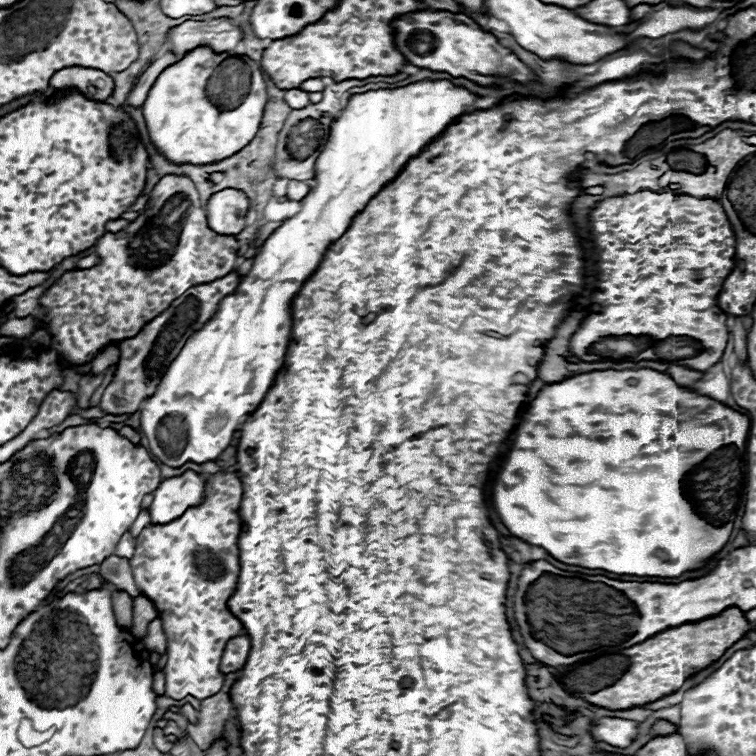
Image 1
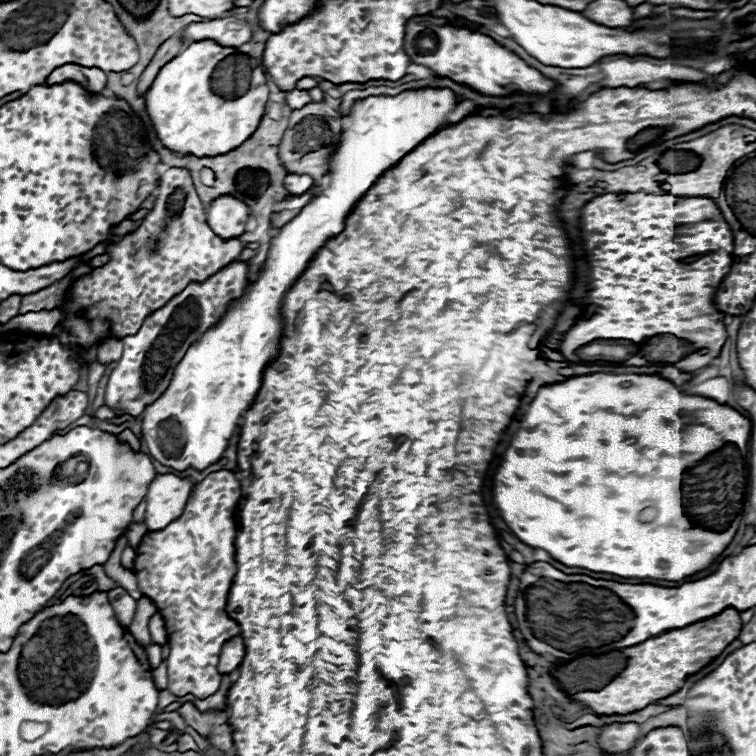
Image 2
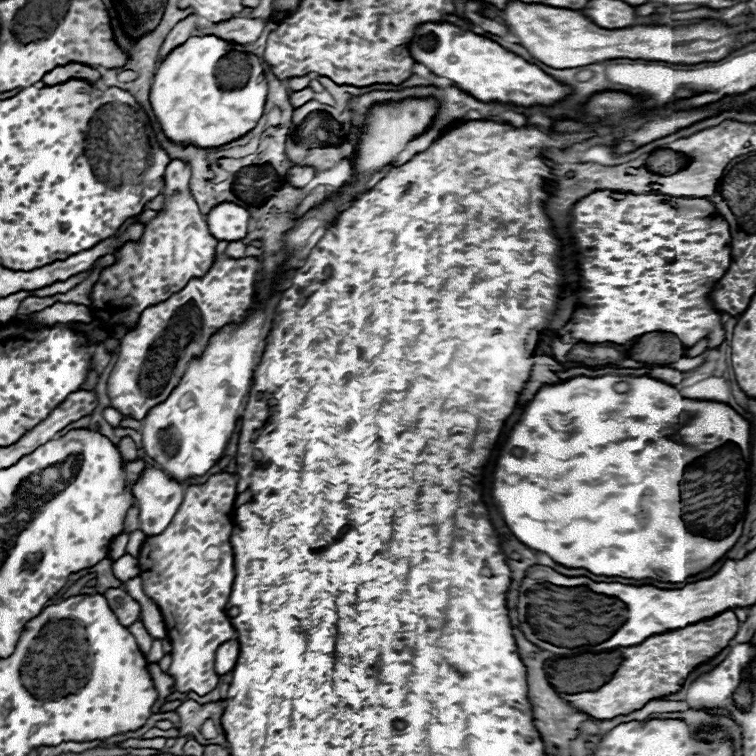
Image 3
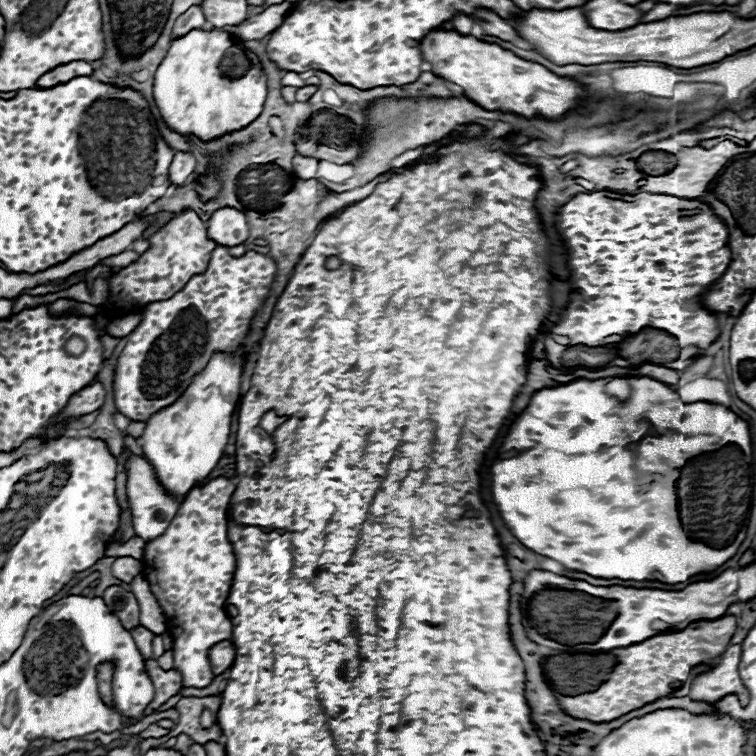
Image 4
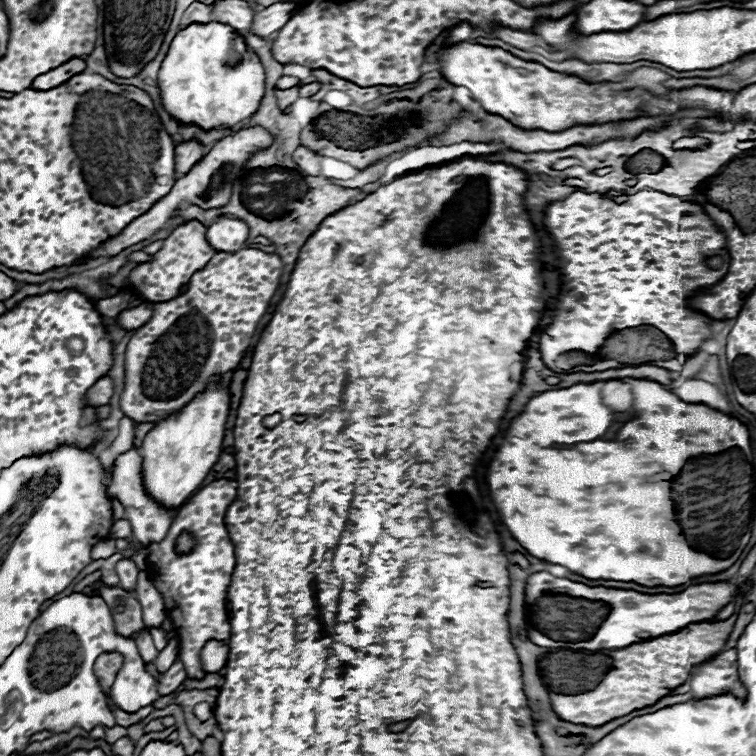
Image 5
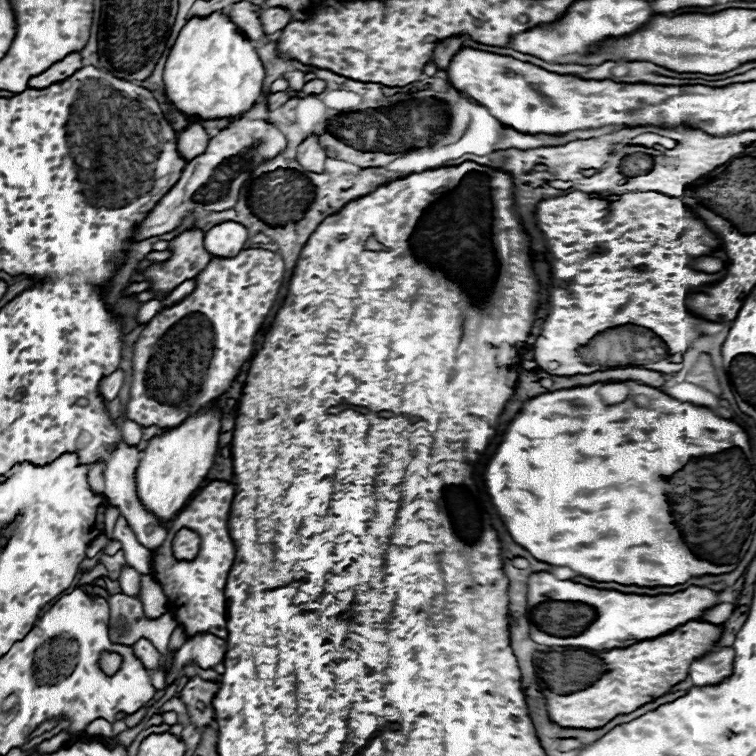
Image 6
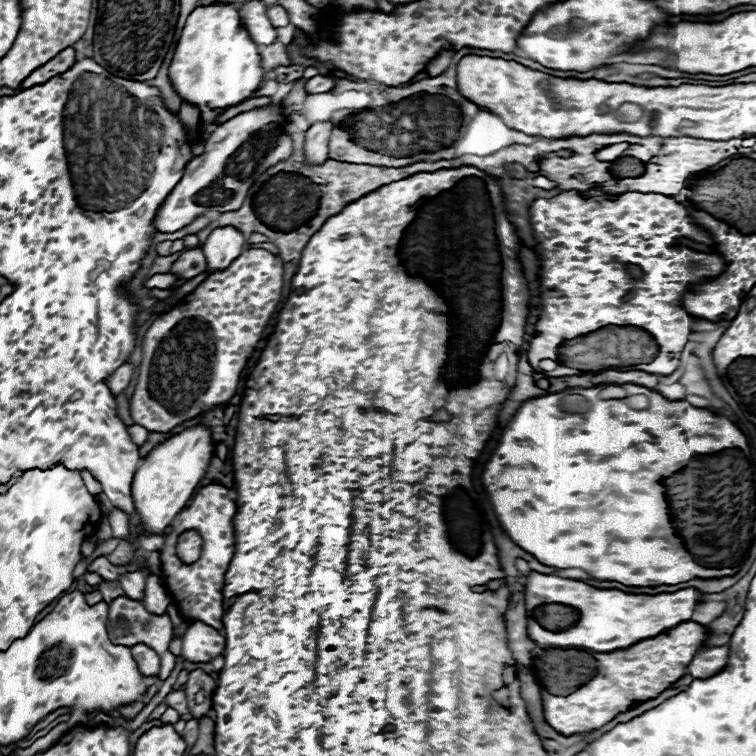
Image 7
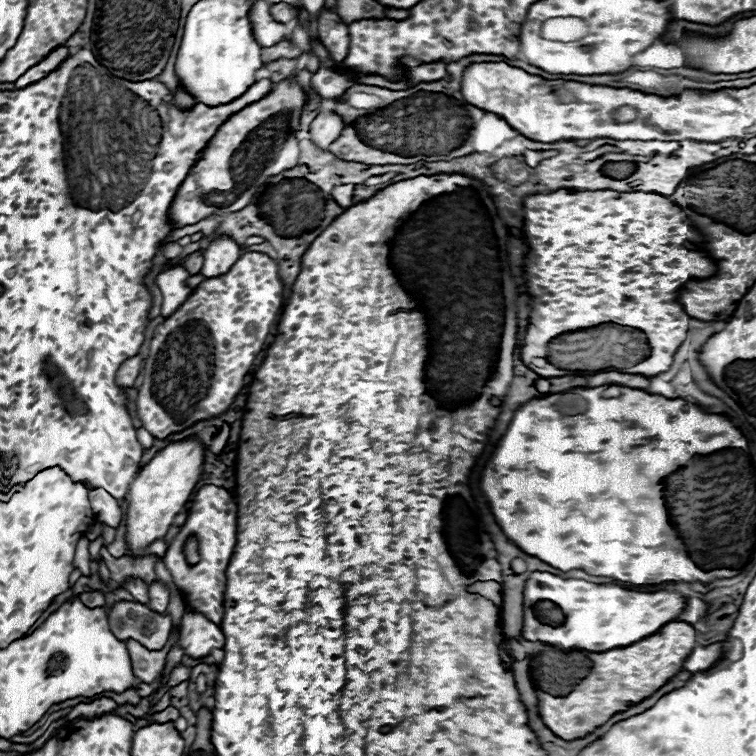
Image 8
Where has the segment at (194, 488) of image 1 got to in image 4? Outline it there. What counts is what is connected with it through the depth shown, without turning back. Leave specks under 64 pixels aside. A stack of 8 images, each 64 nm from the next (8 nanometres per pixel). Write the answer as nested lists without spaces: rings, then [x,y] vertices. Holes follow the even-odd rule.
[[[132,456],[130,464],[128,464],[128,502],[130,502],[130,508],[132,508],[134,532],[144,540],[154,540],[154,538],[162,536],[166,532],[168,524],[172,522],[178,506],[180,506],[180,498],[168,494],[162,488],[162,484],[156,478],[152,464],[148,464],[140,456]]]

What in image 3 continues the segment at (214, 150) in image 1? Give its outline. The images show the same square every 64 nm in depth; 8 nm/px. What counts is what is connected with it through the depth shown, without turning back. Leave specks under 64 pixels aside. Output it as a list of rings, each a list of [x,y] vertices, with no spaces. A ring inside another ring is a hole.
[[[192,36],[182,46],[178,46],[174,52],[170,52],[170,56],[158,66],[154,80],[152,80],[152,88],[150,88],[150,106],[168,140],[180,146],[192,144],[198,148],[218,148],[232,140],[238,140],[240,136],[244,136],[258,124],[260,116],[264,114],[266,96],[268,96],[264,70],[252,68],[248,84],[240,90],[222,90],[216,86],[214,68],[220,62],[220,58],[224,58],[226,54],[228,54],[226,40],[216,38],[216,36]]]

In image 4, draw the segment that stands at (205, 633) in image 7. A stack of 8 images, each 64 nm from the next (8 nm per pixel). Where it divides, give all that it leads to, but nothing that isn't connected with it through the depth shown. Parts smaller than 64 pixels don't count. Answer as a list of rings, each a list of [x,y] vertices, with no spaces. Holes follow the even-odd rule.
[[[224,640],[222,644],[216,644],[214,648],[210,648],[210,664],[212,664],[212,672],[214,674],[222,674],[226,672],[236,656],[236,648],[230,640]],[[148,660],[146,662],[146,672],[150,674],[152,684],[154,684],[154,690],[156,690],[154,702],[150,702],[148,708],[146,708],[146,712],[144,712],[148,716],[148,714],[156,712],[158,706],[162,706],[170,696],[174,696],[174,694],[180,692],[182,678],[180,678],[180,674],[176,670],[168,670],[168,672],[162,670],[158,666],[158,662],[154,662],[154,660]]]

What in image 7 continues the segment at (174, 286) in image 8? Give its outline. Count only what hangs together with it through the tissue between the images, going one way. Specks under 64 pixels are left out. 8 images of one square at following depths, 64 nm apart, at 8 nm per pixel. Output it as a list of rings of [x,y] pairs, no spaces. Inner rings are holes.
[[[156,274],[144,282],[144,286],[148,289],[162,288],[162,290],[174,290],[174,284],[176,284],[176,276],[172,274]]]

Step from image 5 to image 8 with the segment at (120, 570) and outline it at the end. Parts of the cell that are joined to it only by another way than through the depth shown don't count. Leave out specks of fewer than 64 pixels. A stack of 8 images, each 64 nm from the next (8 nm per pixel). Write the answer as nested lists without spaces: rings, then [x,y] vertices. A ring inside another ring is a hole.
[[[128,578],[124,588],[134,596],[136,602],[140,602],[140,604],[148,602],[148,586],[146,586],[144,580],[140,580],[140,578]]]

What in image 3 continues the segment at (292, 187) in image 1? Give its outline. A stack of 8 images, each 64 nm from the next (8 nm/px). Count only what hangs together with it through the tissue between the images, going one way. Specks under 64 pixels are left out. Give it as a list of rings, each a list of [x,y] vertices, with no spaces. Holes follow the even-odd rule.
[[[298,166],[292,168],[288,172],[288,176],[286,176],[288,184],[294,186],[294,188],[304,188],[312,178],[314,178],[314,170],[312,168],[298,168]]]

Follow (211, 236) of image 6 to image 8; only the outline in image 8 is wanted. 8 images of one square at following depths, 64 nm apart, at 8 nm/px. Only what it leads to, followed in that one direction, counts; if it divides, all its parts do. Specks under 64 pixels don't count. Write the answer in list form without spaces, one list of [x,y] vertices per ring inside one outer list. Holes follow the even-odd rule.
[[[218,234],[204,250],[204,268],[200,274],[204,278],[226,274],[232,268],[232,264],[240,258],[240,254],[242,254],[242,248],[236,240],[232,240],[230,236]]]

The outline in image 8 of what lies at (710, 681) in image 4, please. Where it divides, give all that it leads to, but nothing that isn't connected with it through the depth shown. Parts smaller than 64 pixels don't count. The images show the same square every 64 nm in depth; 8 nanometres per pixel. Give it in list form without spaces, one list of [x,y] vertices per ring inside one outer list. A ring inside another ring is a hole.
[[[712,644],[712,646],[696,646],[694,652],[686,658],[684,668],[688,672],[704,672],[706,668],[712,668],[722,656],[722,644]]]

